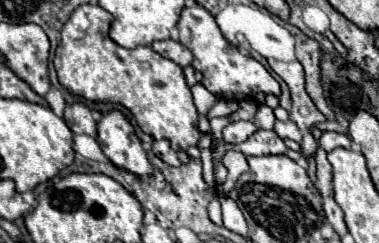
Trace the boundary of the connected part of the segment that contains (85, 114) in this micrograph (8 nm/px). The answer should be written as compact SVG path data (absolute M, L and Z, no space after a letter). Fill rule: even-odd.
M82 102L68 106L64 120L74 134L88 134L96 138L96 120L92 118L92 112Z

